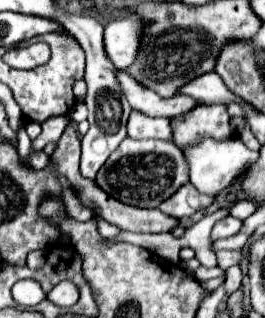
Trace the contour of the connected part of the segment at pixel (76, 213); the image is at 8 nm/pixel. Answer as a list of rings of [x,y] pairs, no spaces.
[[[64,190],[66,192],[66,204],[68,204],[68,212],[70,212],[70,216],[74,218],[74,220],[80,220],[80,222],[86,222],[86,220],[90,220],[94,214],[92,214],[92,210],[90,208],[82,208],[80,204],[78,204],[78,200],[74,198],[74,192],[72,190]]]

